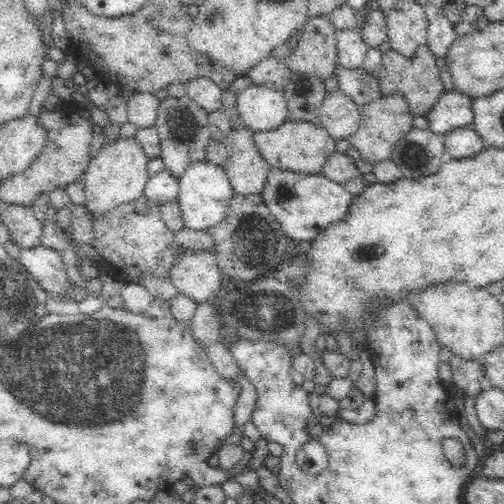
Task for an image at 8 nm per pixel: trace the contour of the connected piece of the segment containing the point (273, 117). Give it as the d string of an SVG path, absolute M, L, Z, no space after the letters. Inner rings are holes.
M253 83L241 93L240 117L255 131L268 132L288 121L288 106L281 91Z

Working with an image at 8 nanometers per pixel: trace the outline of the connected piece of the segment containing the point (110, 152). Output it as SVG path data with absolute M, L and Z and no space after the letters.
M110 136L104 138L102 146L96 150L92 160L82 176L86 207L89 212L106 210L115 204L130 202L143 194L147 180L150 177L148 166L150 157L146 155L140 139L133 136Z

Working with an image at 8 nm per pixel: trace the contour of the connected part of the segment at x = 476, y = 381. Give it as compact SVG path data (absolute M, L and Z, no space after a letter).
M452 353L448 364L453 376L452 383L470 396L475 396L477 392L480 392L483 377L486 375L482 359L465 359Z

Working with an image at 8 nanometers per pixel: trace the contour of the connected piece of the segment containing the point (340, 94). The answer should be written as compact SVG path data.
M338 87L327 94L321 105L321 116L318 121L335 141L349 140L358 132L362 118L362 107L359 107L352 96Z

